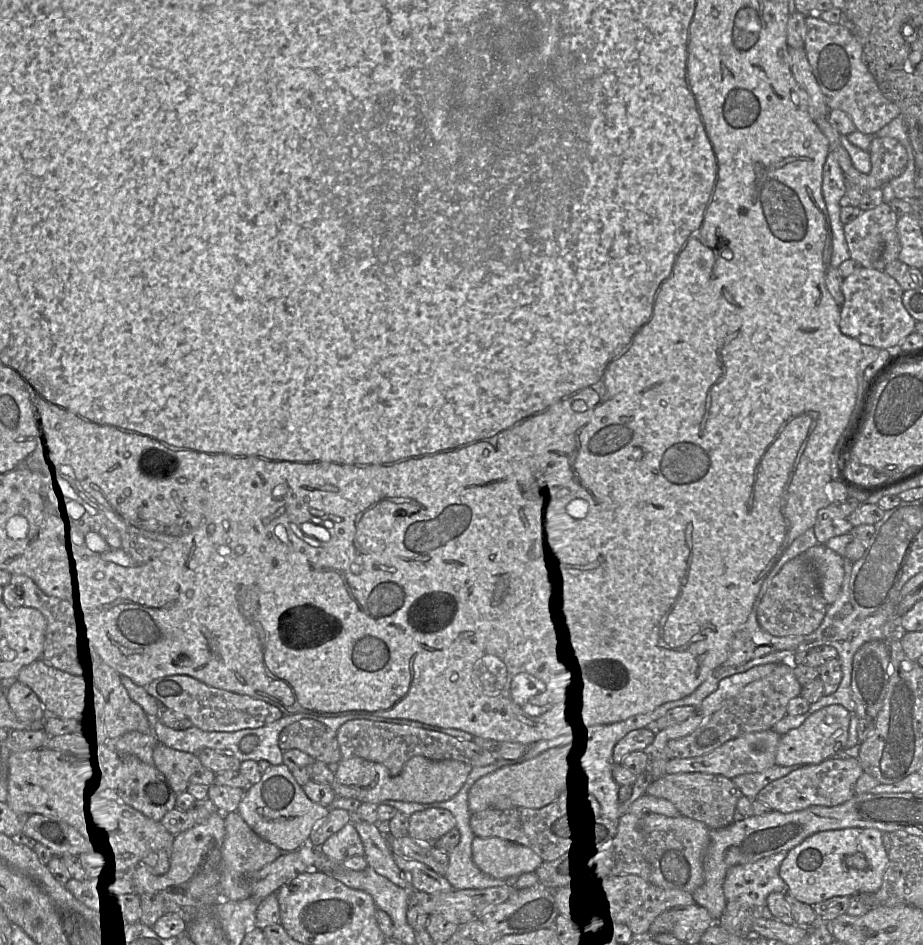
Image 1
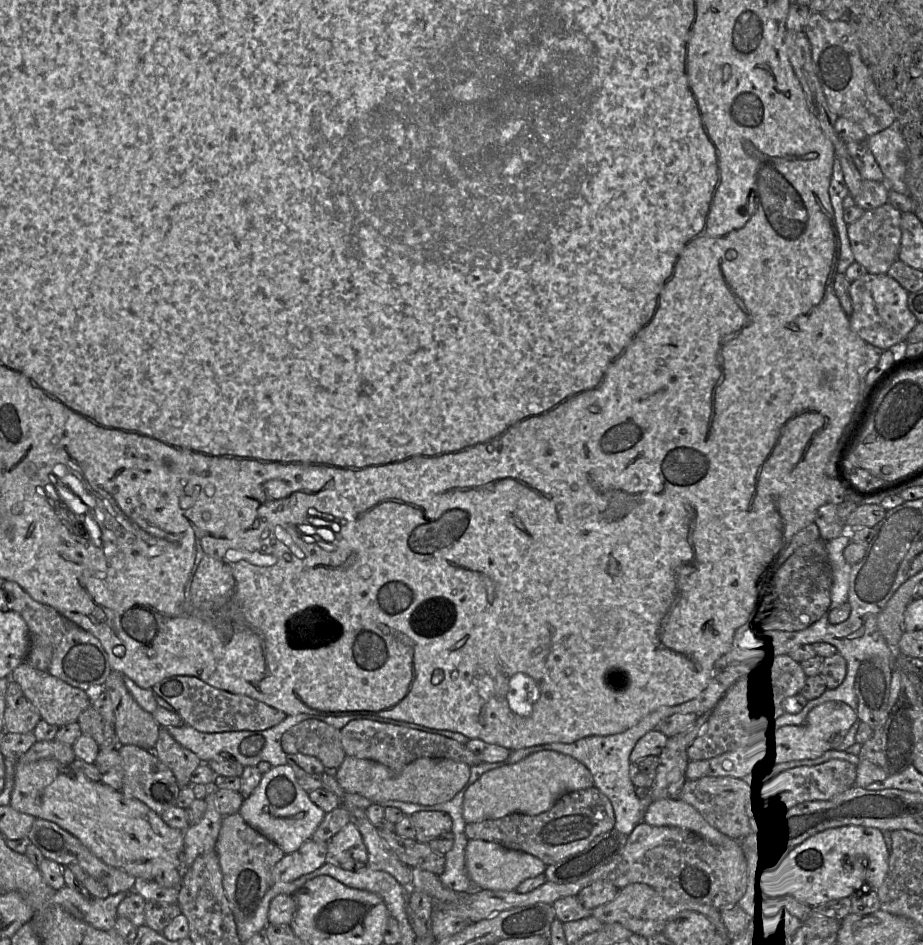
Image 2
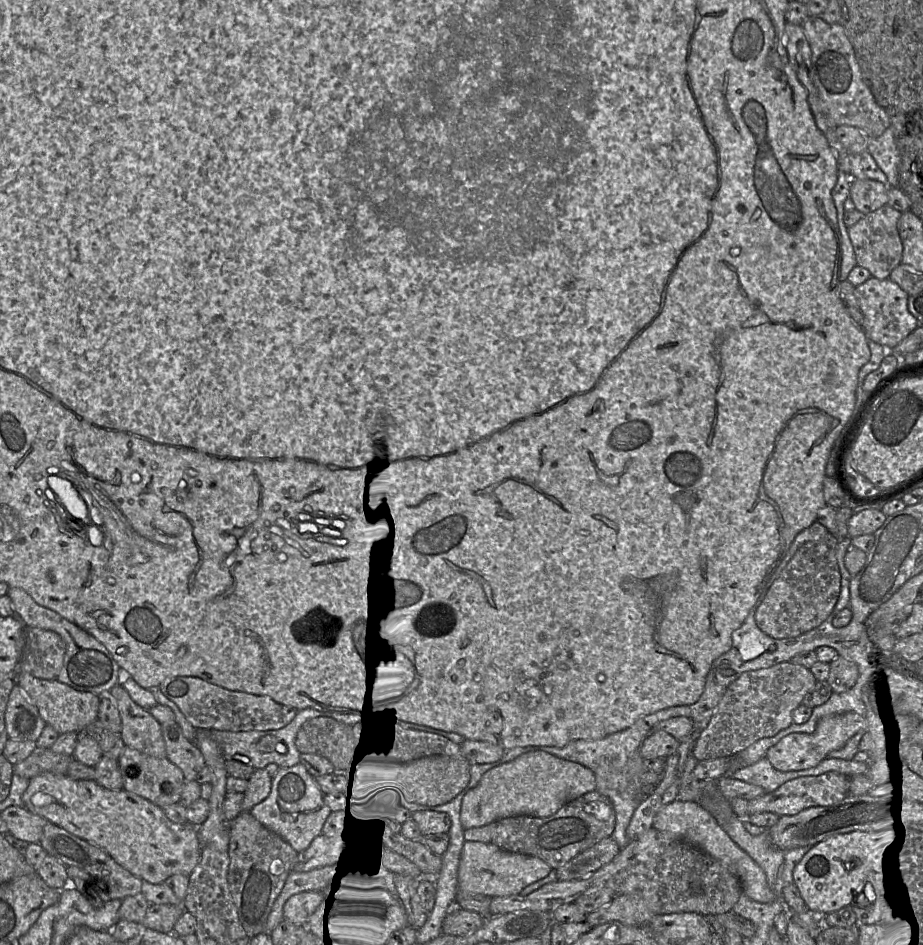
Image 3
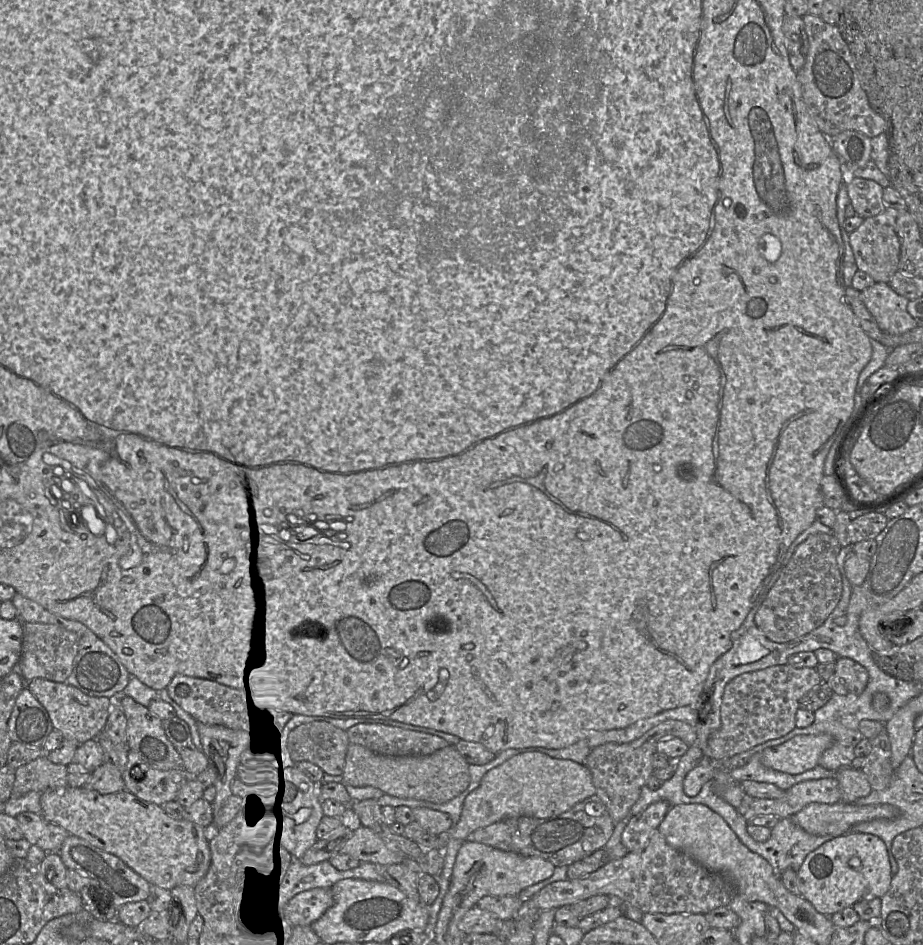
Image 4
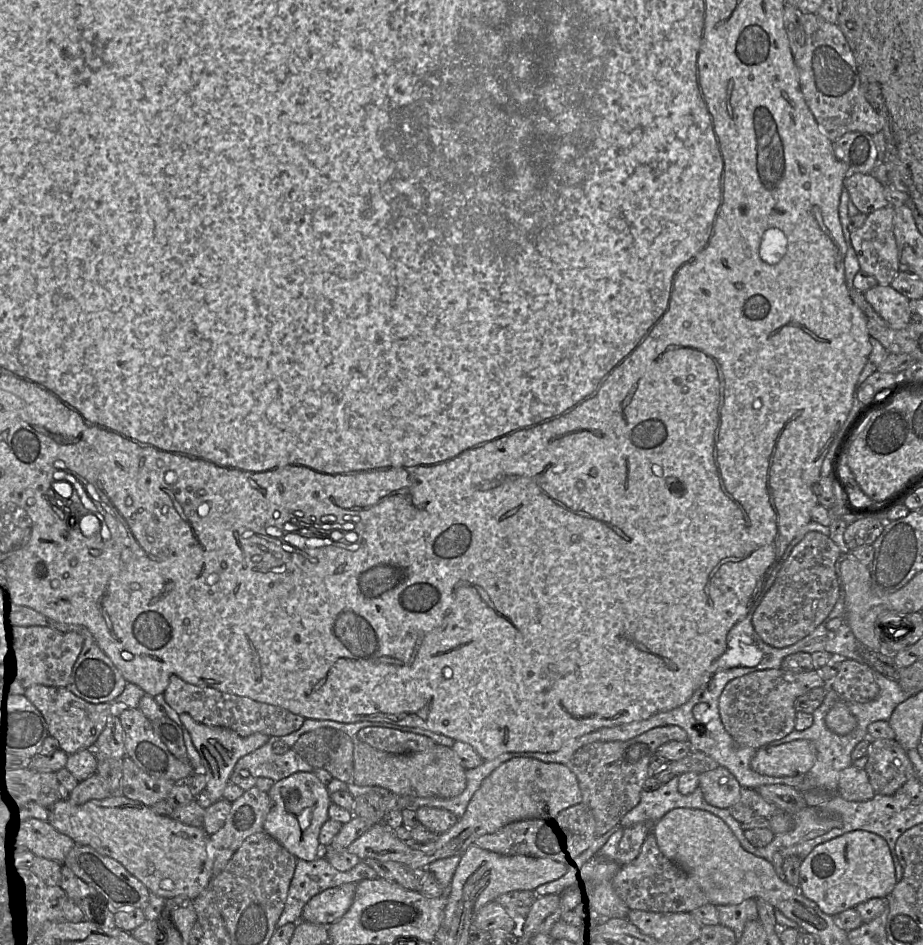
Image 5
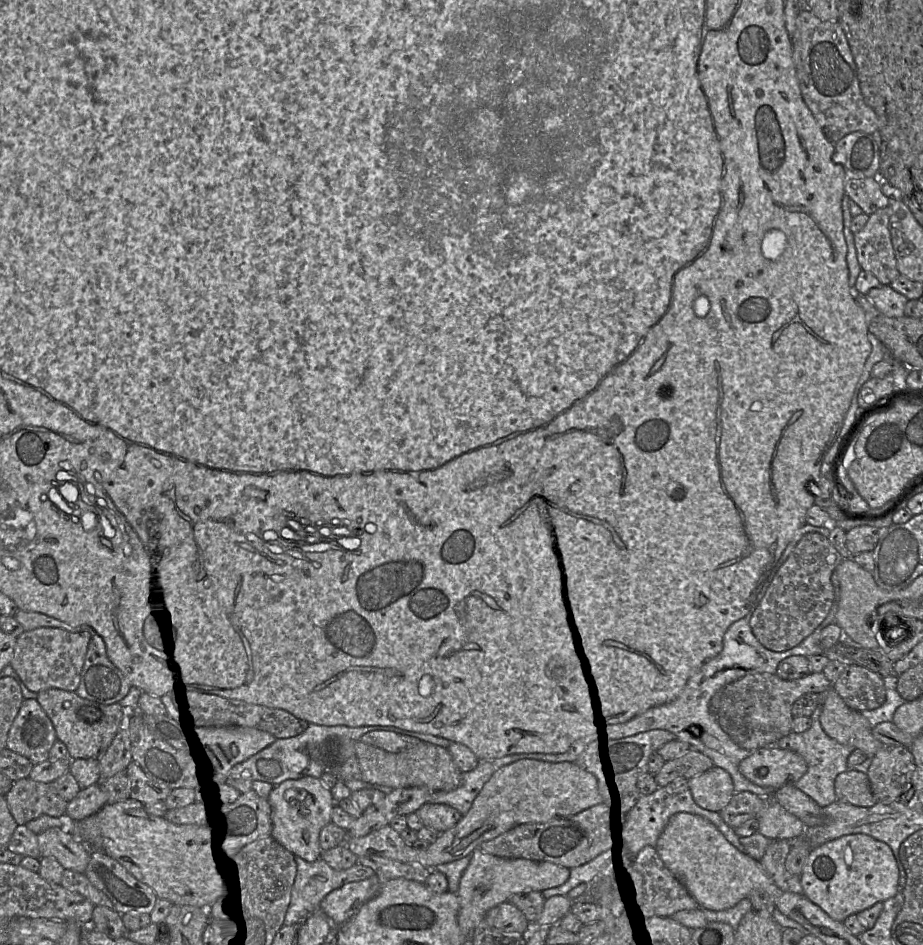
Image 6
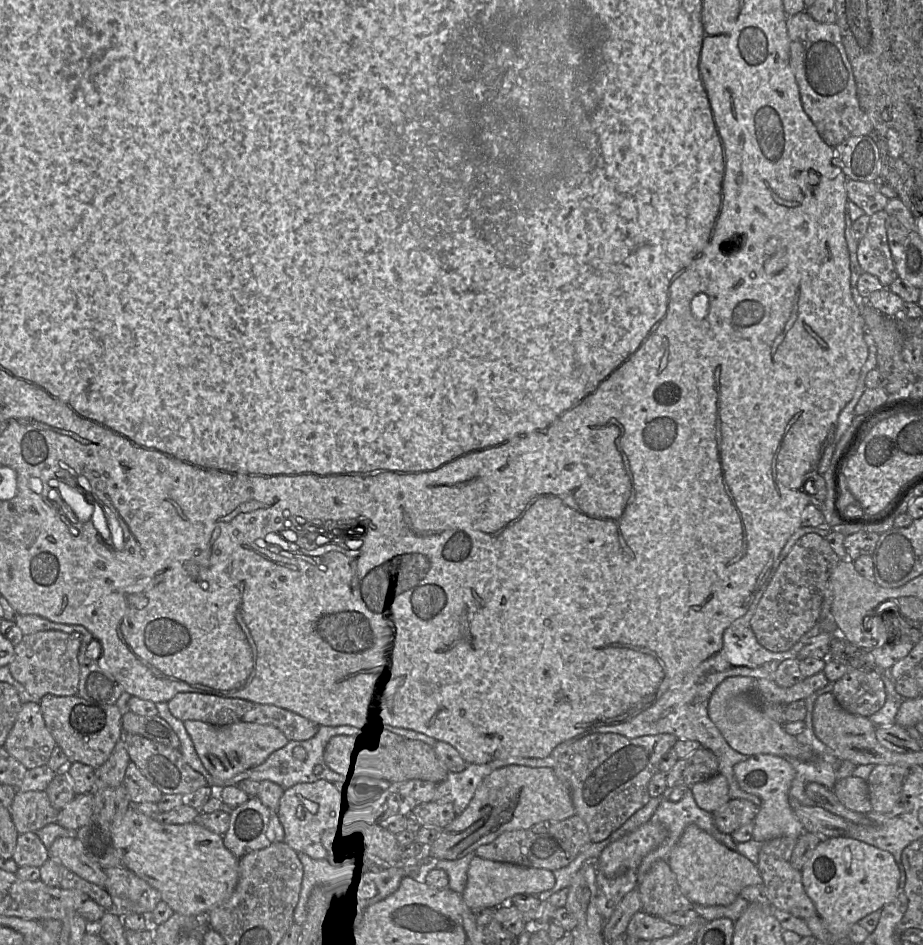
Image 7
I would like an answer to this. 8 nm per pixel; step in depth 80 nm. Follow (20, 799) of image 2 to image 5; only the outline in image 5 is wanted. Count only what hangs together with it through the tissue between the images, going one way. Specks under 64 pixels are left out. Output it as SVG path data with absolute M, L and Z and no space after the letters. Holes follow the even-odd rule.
M120 792L81 805L72 804L66 795L49 808L48 822L71 837L76 844L90 846L100 854L115 859L150 892L166 899L187 896L194 900L213 877L213 856L209 846L209 836L202 827L186 825L170 816L157 814L150 806L125 797Z

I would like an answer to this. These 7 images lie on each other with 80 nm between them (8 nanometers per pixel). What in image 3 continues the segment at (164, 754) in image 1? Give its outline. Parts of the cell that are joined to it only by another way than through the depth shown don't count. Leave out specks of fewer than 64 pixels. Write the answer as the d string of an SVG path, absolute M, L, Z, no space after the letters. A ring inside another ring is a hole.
M177 722L162 725L162 732L166 745L166 758L182 770L185 781L195 780L198 773L206 766L199 748L184 736Z

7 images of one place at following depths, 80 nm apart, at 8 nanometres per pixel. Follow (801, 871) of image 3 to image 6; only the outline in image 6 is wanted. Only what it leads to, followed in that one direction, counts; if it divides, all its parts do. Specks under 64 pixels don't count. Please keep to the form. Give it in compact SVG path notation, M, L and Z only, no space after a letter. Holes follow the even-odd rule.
M851 834L811 850L801 872L800 882L802 895L820 907L829 917L843 923L848 916L894 897L898 893L899 870L893 852L886 843L865 834Z

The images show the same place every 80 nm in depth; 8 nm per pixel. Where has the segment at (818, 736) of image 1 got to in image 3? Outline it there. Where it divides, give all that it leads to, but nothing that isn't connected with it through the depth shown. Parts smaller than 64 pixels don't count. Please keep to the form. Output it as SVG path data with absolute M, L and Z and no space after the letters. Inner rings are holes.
M854 712L827 716L818 721L815 731L811 734L791 733L783 737L767 750L765 757L781 772L806 770L817 766L829 752L842 748L848 739L864 730L864 718Z

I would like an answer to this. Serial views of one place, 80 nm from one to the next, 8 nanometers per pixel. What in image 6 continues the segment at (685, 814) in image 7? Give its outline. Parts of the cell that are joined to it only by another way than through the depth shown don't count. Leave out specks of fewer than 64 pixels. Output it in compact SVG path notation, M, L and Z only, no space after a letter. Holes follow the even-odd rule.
M670 786L659 787L658 790L652 794L643 796L641 805L629 818L629 831L624 835L624 840L631 842L631 846L639 849L639 852L643 853L644 859L645 853L656 847L658 838L666 826L669 818L680 812L703 816L713 823L733 846L735 846L740 852L746 854L740 838L735 833L735 829L731 828L723 821L719 812L713 812L701 808L693 799L693 795L690 790L683 793L674 793Z

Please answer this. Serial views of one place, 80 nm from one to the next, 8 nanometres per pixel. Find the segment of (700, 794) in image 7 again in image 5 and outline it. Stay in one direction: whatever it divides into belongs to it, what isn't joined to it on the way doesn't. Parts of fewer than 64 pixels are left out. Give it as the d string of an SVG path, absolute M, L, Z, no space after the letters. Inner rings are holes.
M726 768L699 774L699 786L704 800L717 808L730 809L741 798L742 787Z

